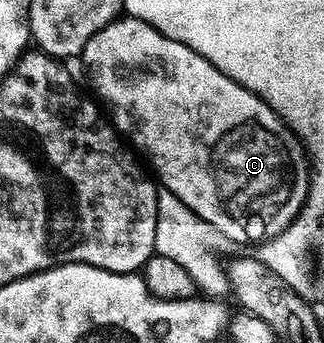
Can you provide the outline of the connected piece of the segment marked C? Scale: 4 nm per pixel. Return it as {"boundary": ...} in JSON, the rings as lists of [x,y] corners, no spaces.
{"boundary":[[[124,16],[97,31],[85,43],[81,61],[87,64],[91,81],[103,96],[111,124],[147,156],[146,164],[155,168],[158,184],[173,191],[212,230],[220,229],[231,241],[262,243],[291,226],[307,201],[308,152],[299,136],[257,95],[229,79],[197,51],[161,35],[136,17]]]}

